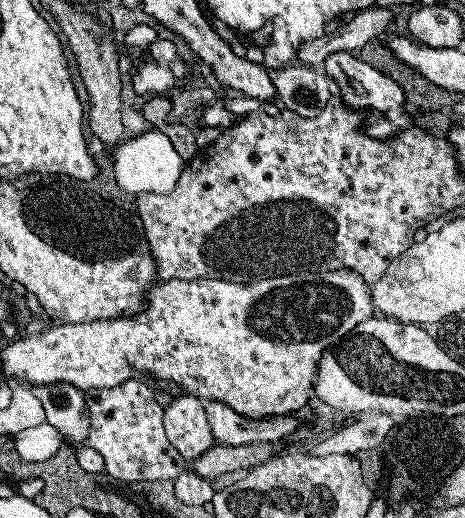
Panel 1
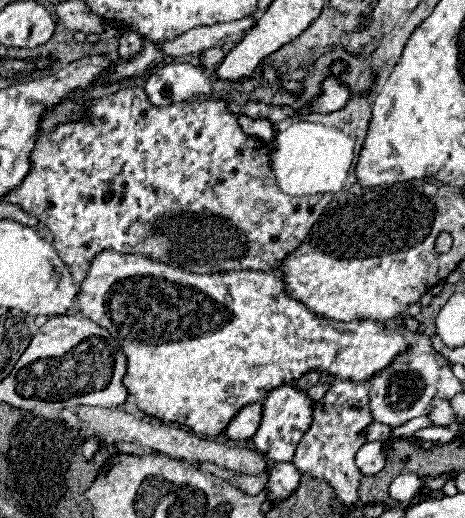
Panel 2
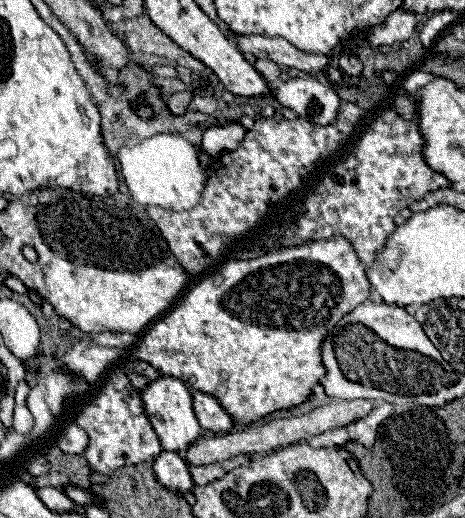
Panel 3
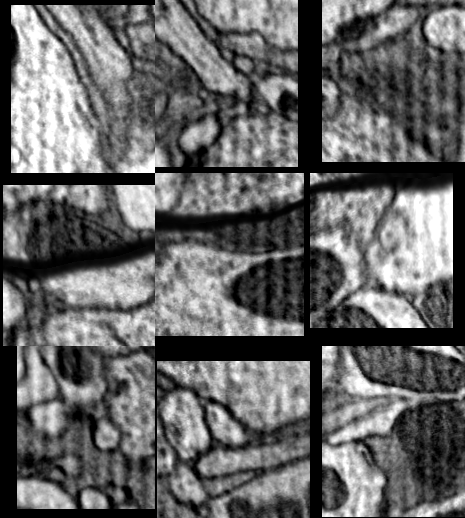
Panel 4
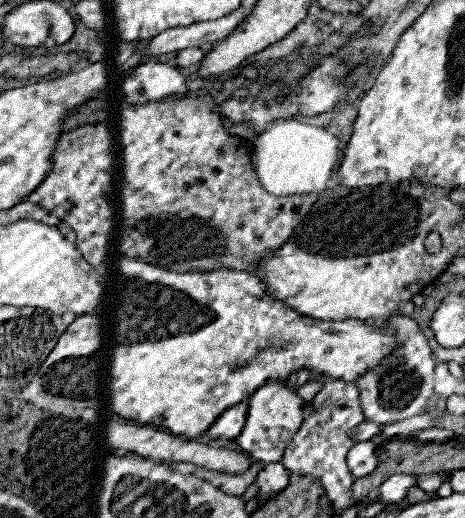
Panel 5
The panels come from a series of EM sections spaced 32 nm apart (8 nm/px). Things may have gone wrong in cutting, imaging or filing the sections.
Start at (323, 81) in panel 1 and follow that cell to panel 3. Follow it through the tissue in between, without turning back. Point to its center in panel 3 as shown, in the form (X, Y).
(310, 100)

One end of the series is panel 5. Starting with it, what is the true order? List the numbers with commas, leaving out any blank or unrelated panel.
5, 2, 3, 4, 1

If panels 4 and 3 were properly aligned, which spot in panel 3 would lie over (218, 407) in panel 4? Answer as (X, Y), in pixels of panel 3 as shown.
(206, 396)

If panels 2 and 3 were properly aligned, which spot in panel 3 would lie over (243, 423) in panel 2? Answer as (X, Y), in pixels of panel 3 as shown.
(210, 412)

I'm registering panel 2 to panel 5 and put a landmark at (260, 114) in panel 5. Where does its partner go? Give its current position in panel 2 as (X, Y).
(276, 114)

